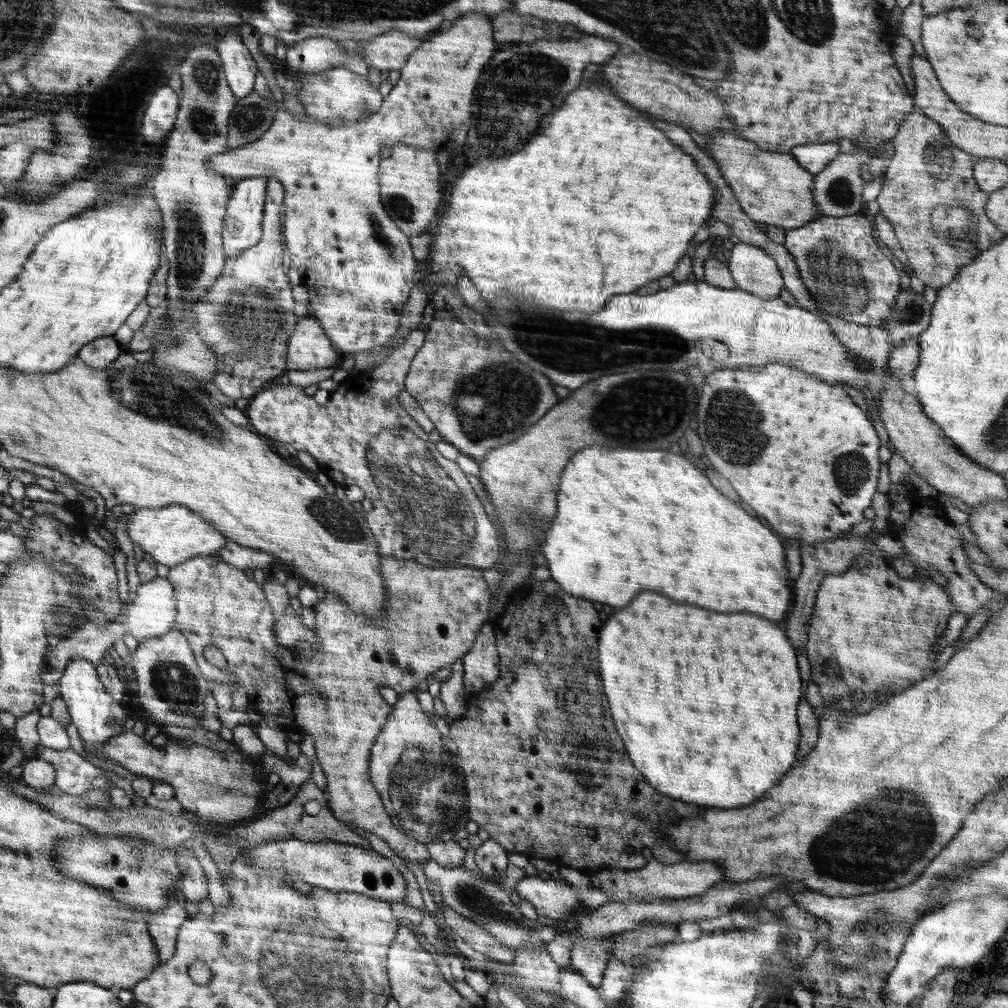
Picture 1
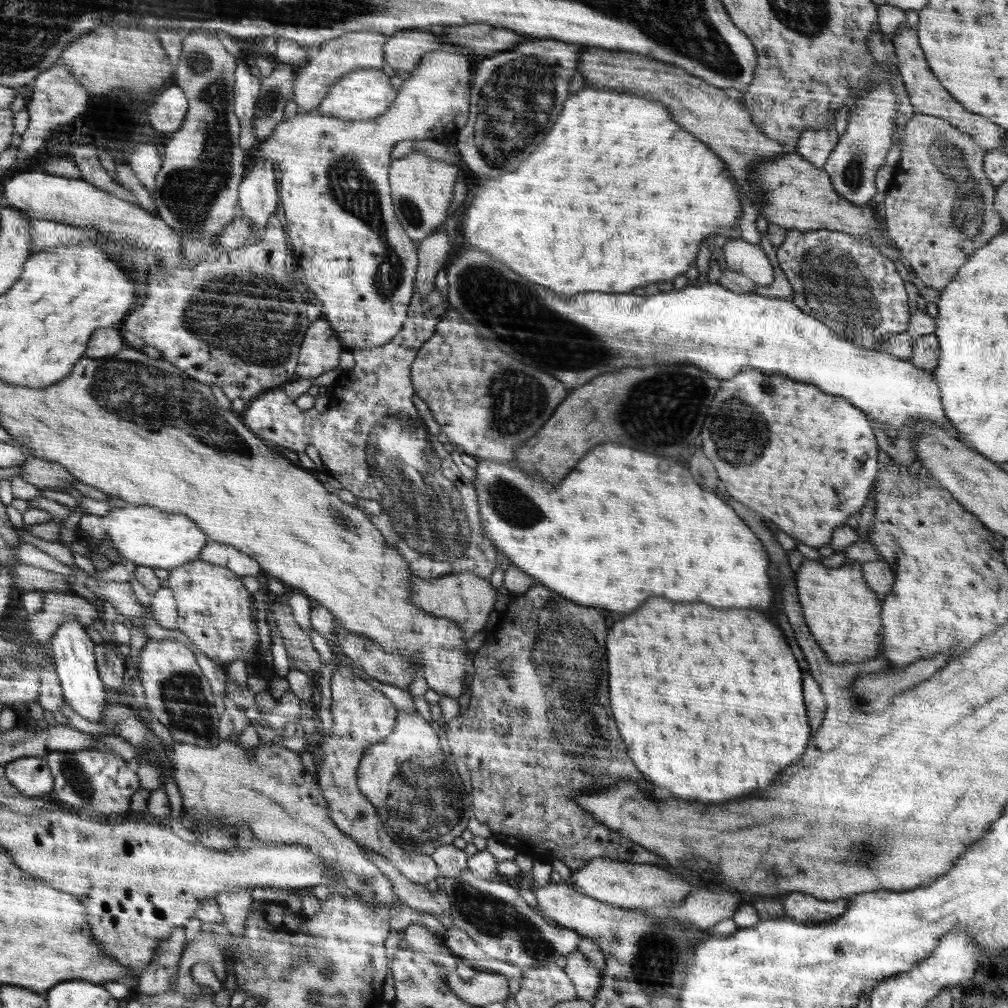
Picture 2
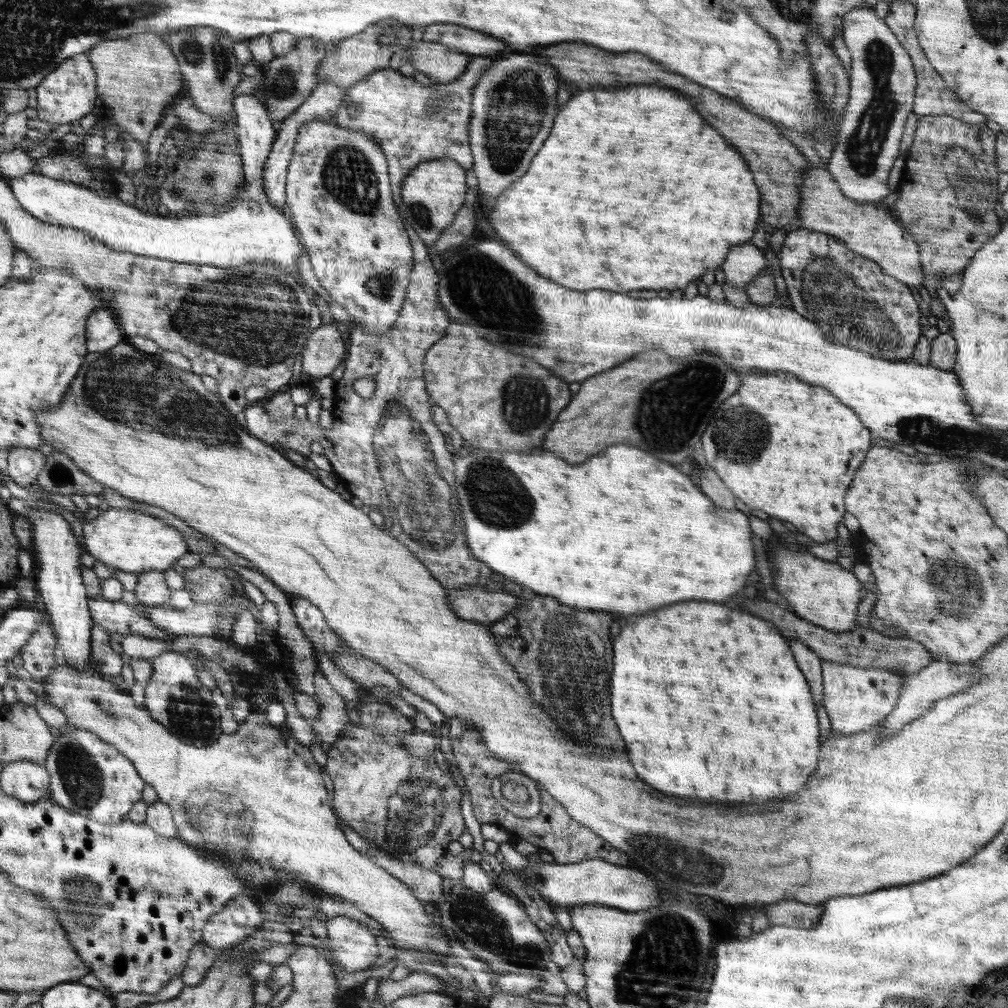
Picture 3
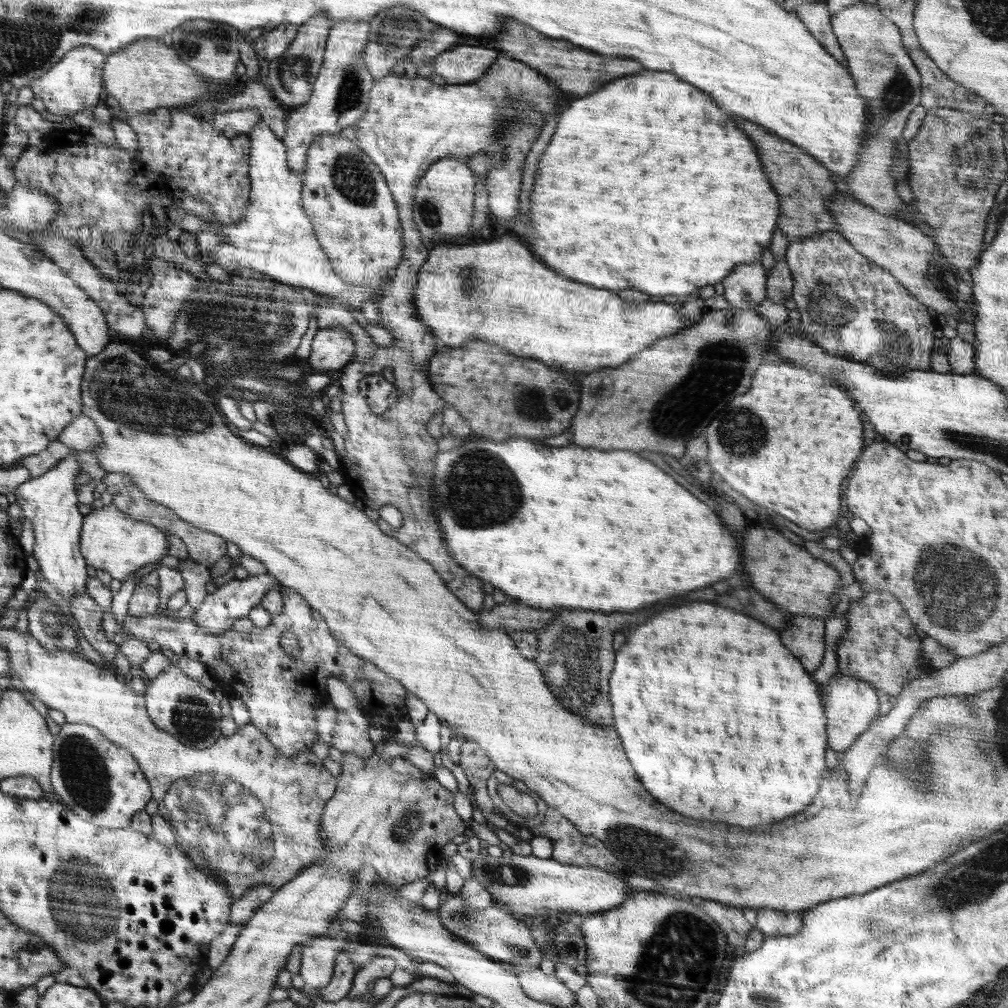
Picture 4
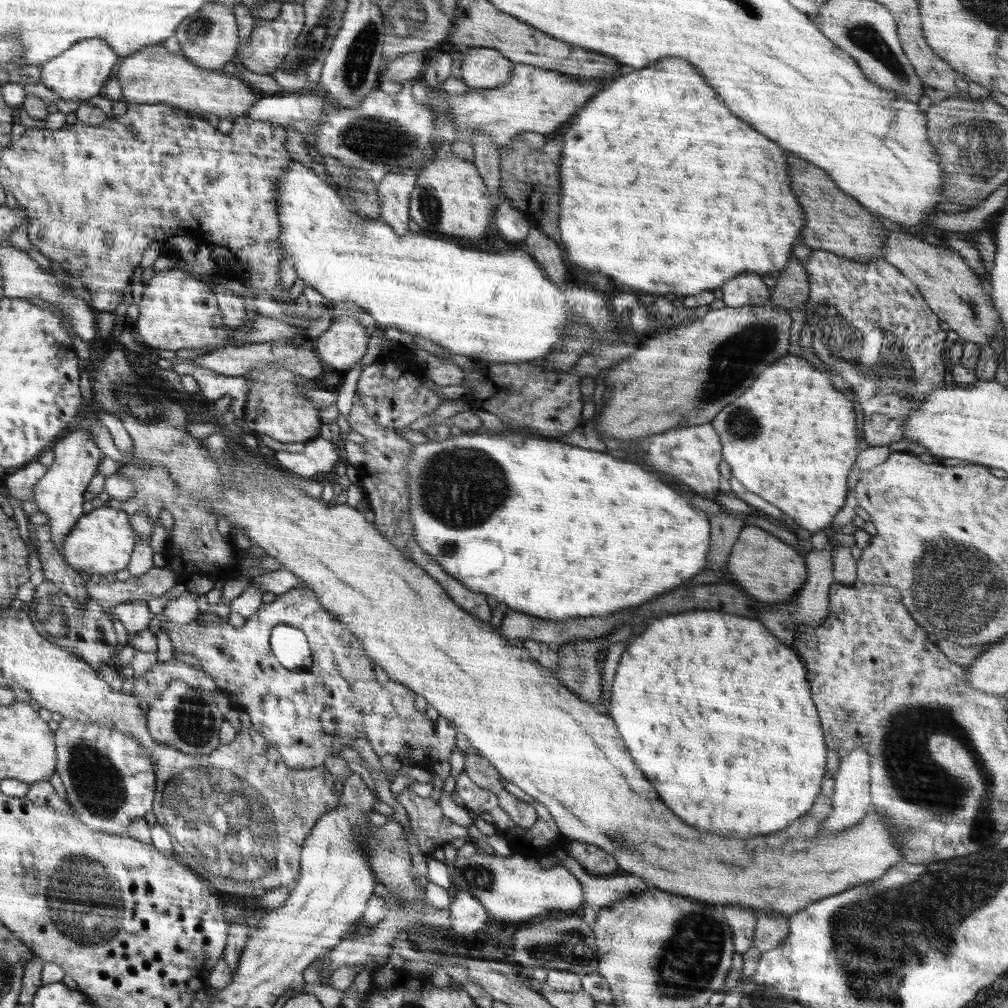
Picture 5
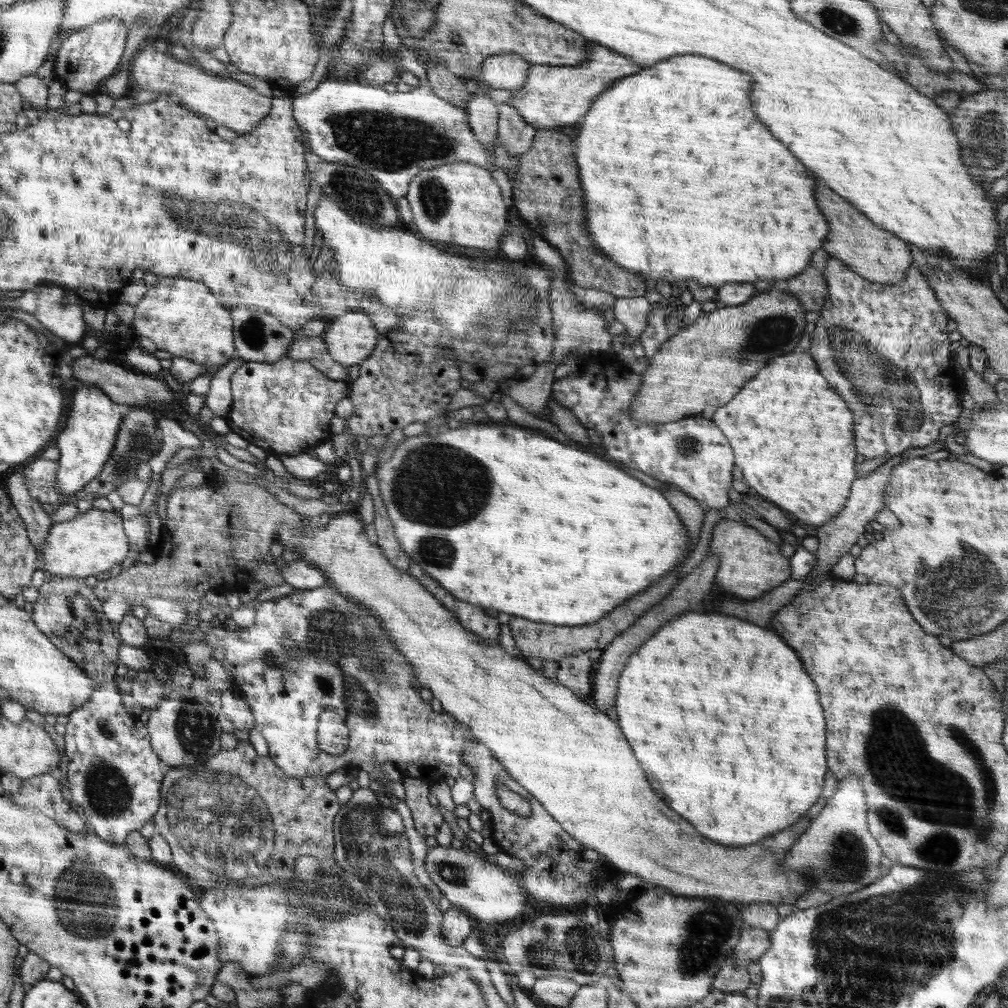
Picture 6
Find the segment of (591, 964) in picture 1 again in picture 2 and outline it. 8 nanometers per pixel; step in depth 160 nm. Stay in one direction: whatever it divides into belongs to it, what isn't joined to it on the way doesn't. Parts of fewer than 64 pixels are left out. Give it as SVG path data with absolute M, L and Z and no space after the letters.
M577 951L567 956L567 964L563 970L570 977L577 998L588 1000L588 1003L593 1005L602 984L602 971L594 969L588 963L588 957Z

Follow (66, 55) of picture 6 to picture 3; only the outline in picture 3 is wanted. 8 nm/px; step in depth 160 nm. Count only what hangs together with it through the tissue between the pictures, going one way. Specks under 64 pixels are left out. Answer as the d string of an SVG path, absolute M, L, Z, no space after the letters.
M74 55L52 71L40 84L35 87L38 97L38 118L57 127L68 124L86 116L95 107L96 73L88 55Z

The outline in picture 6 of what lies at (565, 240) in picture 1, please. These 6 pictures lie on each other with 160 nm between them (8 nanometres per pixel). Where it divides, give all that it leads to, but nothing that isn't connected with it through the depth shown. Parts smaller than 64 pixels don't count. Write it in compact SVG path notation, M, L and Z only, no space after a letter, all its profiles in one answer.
M676 55L658 62L656 70L646 68L634 76L626 76L626 80L618 80L594 101L590 110L576 126L580 132L576 138L578 142L574 144L578 144L576 162L578 162L584 202L586 202L588 220L585 220L585 225L589 232L588 238L611 261L642 275L645 280L652 278L652 280L674 282L672 285L675 285L678 280L693 278L702 285L708 284L709 287L717 289L726 283L755 283L758 280L768 279L777 280L782 285L790 277L806 270L811 263L812 255L823 248L823 240L830 232L829 224L818 210L814 198L814 180L808 174L808 170L796 160L796 156L792 156L792 152L778 138L774 138L766 130L764 124L760 124L760 120L752 112L748 98L748 92L752 90L752 82L754 80L750 80L750 76L744 76L744 72L738 72L716 60L704 56Z

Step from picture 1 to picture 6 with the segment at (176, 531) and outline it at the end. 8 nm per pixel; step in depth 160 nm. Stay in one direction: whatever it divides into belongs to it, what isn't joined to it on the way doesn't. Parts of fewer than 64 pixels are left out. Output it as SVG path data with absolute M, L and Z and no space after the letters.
M92 509L76 518L53 524L47 539L41 546L38 568L46 577L67 577L85 580L94 574L111 570L114 564L122 563L130 552L127 534L122 530L122 518L112 512Z

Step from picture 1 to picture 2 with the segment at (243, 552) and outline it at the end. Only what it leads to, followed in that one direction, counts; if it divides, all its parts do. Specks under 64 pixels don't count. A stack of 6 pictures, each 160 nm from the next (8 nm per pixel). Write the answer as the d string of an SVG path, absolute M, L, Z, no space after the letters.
M210 541L200 551L198 559L232 569L238 576L256 577L261 571L257 560L229 544Z

